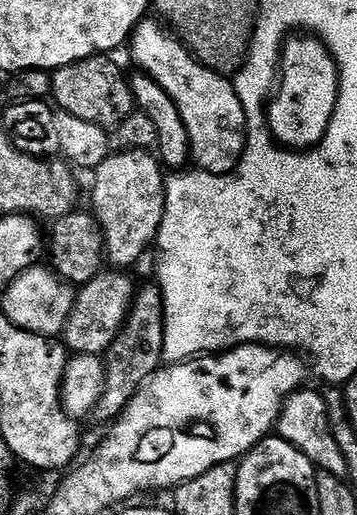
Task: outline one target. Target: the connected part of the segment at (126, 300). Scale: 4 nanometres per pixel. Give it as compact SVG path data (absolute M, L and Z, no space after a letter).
M101 272L95 278L79 287L75 291L72 311L68 313L68 318L64 321L62 331L63 345L75 355L97 354L103 355L108 347L121 333L126 319L130 314L130 307L133 305L134 287L127 278L127 273Z

